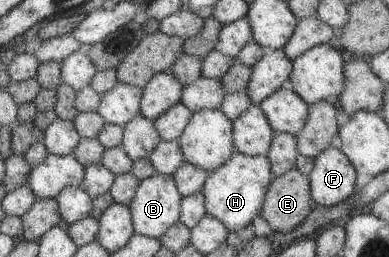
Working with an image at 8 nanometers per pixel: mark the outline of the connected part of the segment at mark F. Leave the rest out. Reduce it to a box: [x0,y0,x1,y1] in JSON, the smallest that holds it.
[308,147,355,207]

